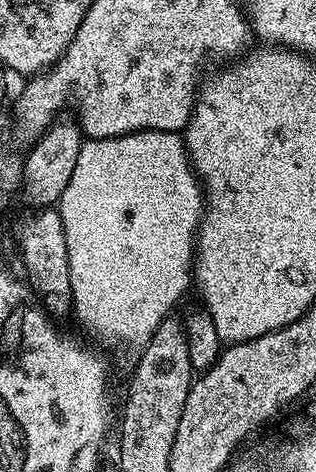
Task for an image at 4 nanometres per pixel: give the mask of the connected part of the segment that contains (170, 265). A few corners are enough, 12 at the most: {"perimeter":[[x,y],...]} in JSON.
{"perimeter":[[183,135],[83,141],[73,317],[134,352],[192,286]]}

